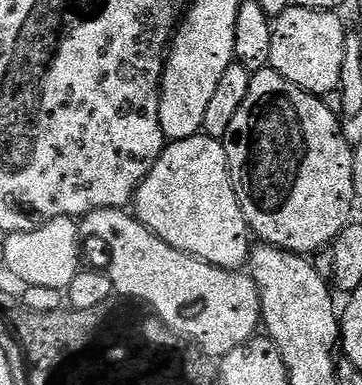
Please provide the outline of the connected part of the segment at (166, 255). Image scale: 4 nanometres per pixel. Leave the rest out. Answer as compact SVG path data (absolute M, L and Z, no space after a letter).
M127 208L95 209L79 218L81 238L97 237L108 248L106 272L117 294L147 299L166 323L189 333L202 344L209 359L223 359L234 347L257 336L262 325L260 292L251 272L214 267L202 259L170 247Z

